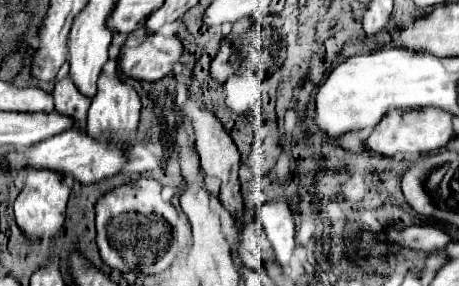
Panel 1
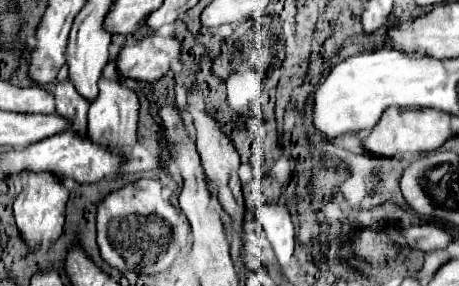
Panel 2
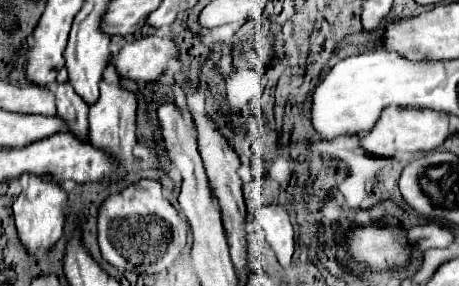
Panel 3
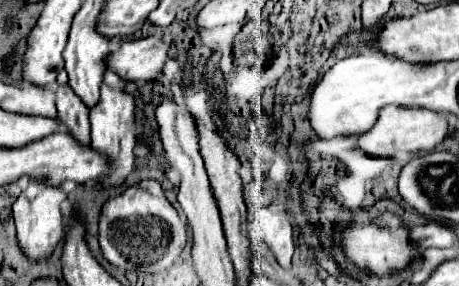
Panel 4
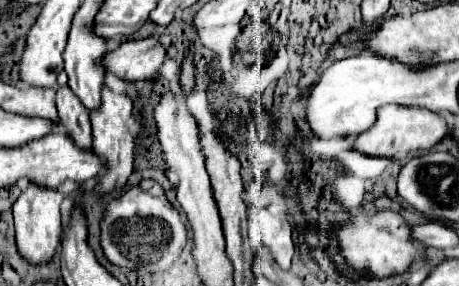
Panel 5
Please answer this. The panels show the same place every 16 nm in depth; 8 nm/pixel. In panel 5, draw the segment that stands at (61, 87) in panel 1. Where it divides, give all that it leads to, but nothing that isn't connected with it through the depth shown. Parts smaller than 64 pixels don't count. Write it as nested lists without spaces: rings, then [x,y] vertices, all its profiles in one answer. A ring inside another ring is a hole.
[[[62,86],[56,90],[56,106],[60,124],[68,130],[72,140],[76,140],[80,148],[92,148],[92,124],[88,120],[88,112],[70,92],[70,88]]]

